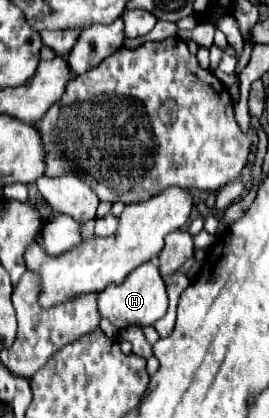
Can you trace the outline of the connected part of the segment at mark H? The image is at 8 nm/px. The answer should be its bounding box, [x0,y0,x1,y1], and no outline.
[98,262,168,328]

